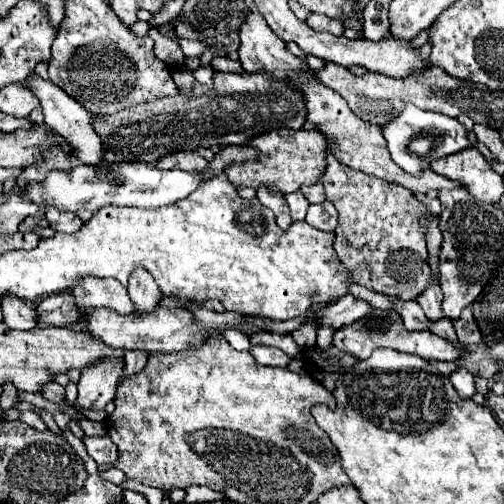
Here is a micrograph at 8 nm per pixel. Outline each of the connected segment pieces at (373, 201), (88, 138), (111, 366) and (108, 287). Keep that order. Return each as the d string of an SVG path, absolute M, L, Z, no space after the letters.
M327 153L327 169L321 177L327 201L339 211L339 223L335 229L335 251L339 261L353 273L353 281L385 295L397 295L401 299L415 299L429 281L427 247L421 231L421 213L427 213L409 189L357 173L347 165L341 165L331 153Z
M41 77L31 79L29 89L39 97L41 107L43 107L43 115L45 115L45 123L61 137L65 137L65 141L69 141L69 145L73 145L73 155L75 159L81 161L81 165L105 165L105 157L101 157L101 153L105 151L101 145L101 139L97 137L97 133L93 133L93 125L91 125L91 115L75 101L71 99L63 89L59 89L57 85L53 85L51 81L45 81Z
M101 359L93 367L87 367L81 371L79 381L79 397L75 401L75 407L79 409L105 409L109 401L113 401L117 391L117 379L121 377L123 365L115 359Z
M87 277L73 287L73 297L79 307L109 307L121 315L133 313L133 301L129 301L127 287L113 279Z

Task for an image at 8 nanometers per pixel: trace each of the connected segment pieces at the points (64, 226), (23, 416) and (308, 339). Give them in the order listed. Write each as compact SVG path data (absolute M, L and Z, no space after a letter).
M49 209L49 211L45 211L45 217L47 217L49 225L55 231L63 231L63 233L75 233L83 225L83 221L75 213L71 213L71 211Z
M21 411L19 413L19 419L23 421L23 423L27 423L27 425L31 425L31 427L35 427L37 431L47 431L47 425L41 421L41 417L37 415L37 413L33 413L33 411Z
M305 321L305 325L303 325L301 329L295 329L295 331L291 333L291 335L293 335L293 339L295 339L295 343L299 345L299 349L301 349L301 351L303 351L303 349L309 349L311 345L315 345L317 329L319 329L317 321L313 321L313 323Z

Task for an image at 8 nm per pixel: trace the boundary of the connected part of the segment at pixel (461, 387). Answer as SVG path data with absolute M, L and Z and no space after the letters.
M459 367L455 373L451 373L451 383L455 385L457 393L465 399L473 397L477 393L475 389L475 377L465 369L465 367Z

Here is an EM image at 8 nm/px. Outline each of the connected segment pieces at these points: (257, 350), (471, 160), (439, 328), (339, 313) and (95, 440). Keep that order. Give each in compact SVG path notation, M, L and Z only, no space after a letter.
M255 345L251 347L251 355L255 357L255 361L259 361L261 365L281 365L285 367L291 359L275 347L265 347L265 345Z
M475 147L441 157L431 163L431 169L451 181L461 183L479 201L497 203L503 195L501 175L491 169L491 165Z
M443 319L443 321L437 321L437 323L431 321L431 325L433 325L431 331L433 331L435 335L443 335L443 339L451 339L451 343L461 345L461 343L457 341L457 337L455 337L455 329L453 329L453 325L451 325L449 319Z
M347 293L337 303L325 307L319 313L319 325L333 325L333 327L339 329L339 327L349 325L353 321L359 321L361 317L365 317L369 313L371 313L369 303L365 303L365 301L361 301L361 299Z
M83 437L83 443L87 447L87 453L95 459L97 465L113 465L119 457L117 445L109 441L109 437Z

